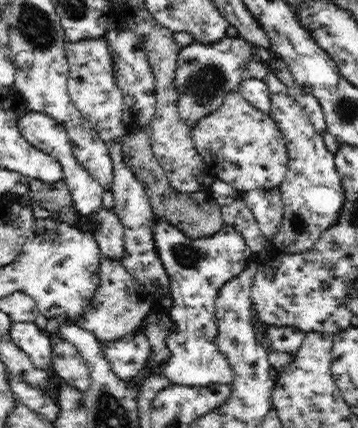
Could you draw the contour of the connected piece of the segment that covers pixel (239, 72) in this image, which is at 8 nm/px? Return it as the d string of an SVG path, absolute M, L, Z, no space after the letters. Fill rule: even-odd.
M240 35L227 36L213 43L192 42L180 49L175 69L175 88L178 90L177 111L180 120L193 129L200 120L217 112L232 91L238 91L240 82L245 78L247 63L255 58L251 47L254 46Z

